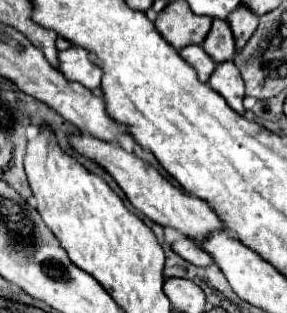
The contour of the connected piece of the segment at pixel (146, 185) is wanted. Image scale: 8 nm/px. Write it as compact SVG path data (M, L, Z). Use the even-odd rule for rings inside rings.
M71 136L69 142L77 152L101 164L117 180L121 190L127 194L129 202L153 222L161 226L171 226L195 242L205 242L211 232L223 230L223 220L205 200L185 194L179 186L173 186L165 176L161 176L149 162L137 158L131 152L125 152L121 146L97 140L93 136Z

